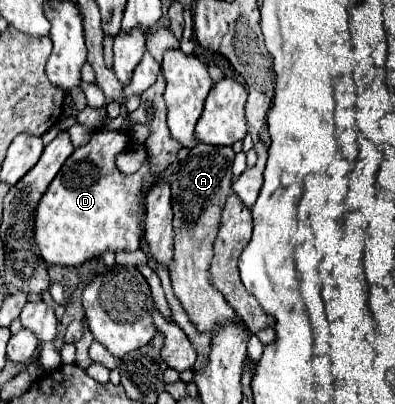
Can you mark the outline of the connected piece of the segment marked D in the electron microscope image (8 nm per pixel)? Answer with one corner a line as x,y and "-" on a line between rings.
95,131
91,141
77,147
61,173
51,181
35,209
35,243
47,265
81,265
105,251
137,251
141,237
141,217
145,205
139,201
143,179
149,173
149,163
133,175
123,175
115,167
115,157
129,143
123,131

